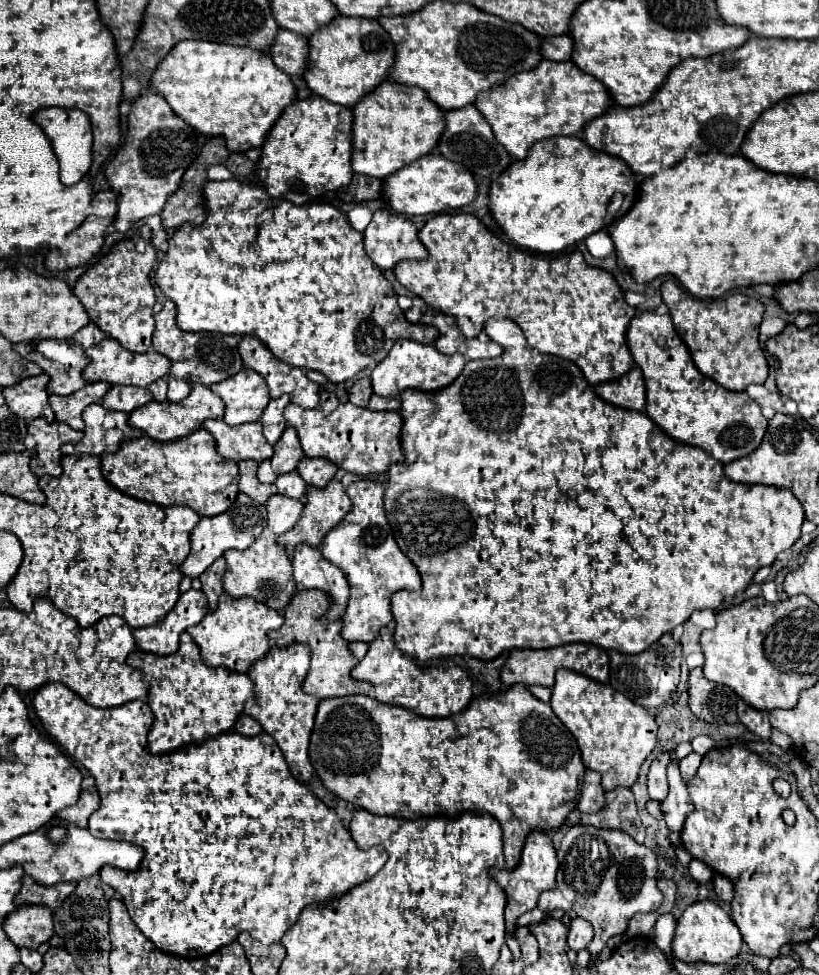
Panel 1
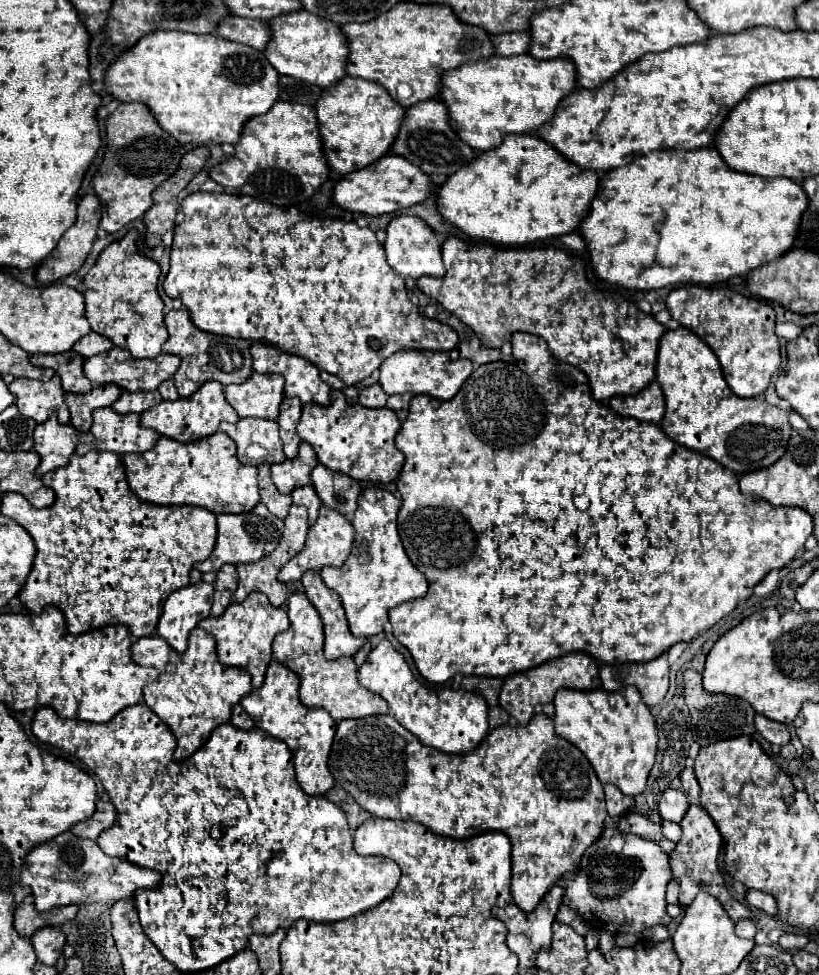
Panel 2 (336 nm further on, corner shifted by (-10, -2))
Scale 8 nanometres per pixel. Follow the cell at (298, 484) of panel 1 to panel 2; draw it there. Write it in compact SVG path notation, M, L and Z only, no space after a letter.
M312 485L296 487L296 491L292 491L292 499L296 505L304 505L308 509L308 523L314 525L318 517L318 509L320 509L320 497L316 495L314 487Z

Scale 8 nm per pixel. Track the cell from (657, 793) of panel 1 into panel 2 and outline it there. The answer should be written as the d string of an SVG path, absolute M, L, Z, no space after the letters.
M668 787L668 789L664 791L660 803L658 803L658 807L660 807L660 817L666 819L666 821L676 821L676 823L680 823L680 821L682 821L682 815L684 815L686 809L688 809L688 805L690 805L690 803L688 803L688 797L686 797L682 791Z

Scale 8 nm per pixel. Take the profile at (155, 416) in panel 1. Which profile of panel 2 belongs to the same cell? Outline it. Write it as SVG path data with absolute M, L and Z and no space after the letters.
M208 381L204 383L194 395L186 397L186 399L178 399L178 401L162 401L160 405L144 411L140 415L140 425L142 427L150 427L154 431L158 431L160 435L164 437L170 437L174 441L180 441L180 443L190 443L190 441L196 441L196 439L202 439L202 437L208 437L212 433L218 431L218 425L222 421L228 421L228 423L236 423L240 417L238 413L234 411L234 407L224 399L224 387L216 381Z

